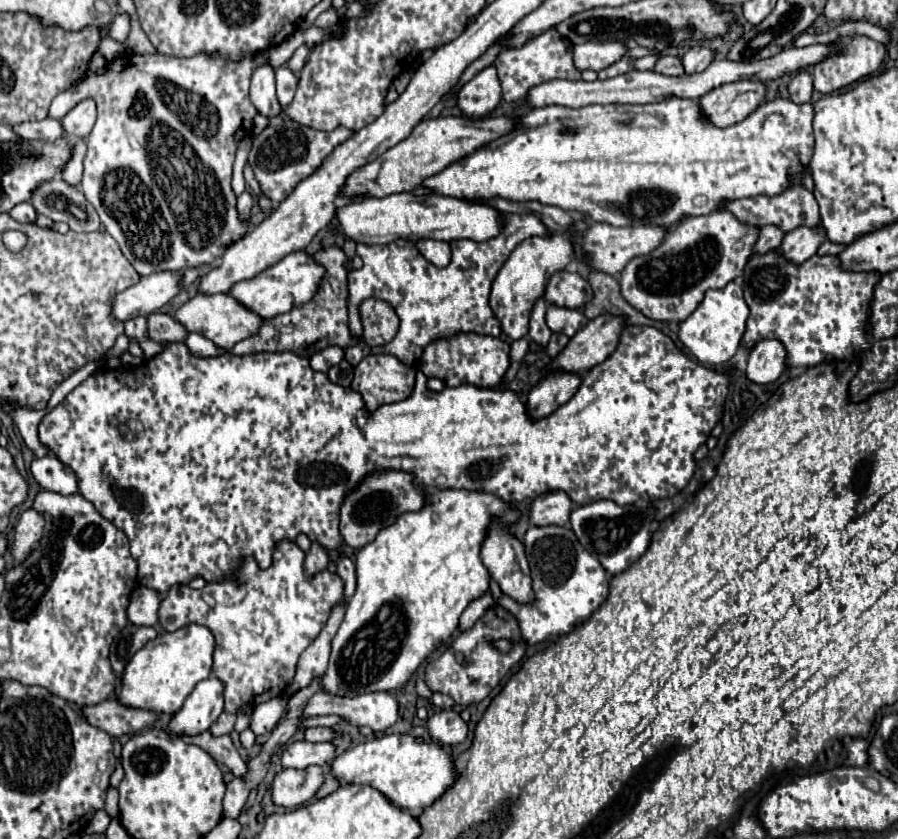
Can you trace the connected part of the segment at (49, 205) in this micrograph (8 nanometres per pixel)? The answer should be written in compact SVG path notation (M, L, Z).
M51 179L41 183L31 193L31 205L37 213L47 215L53 221L67 223L71 231L99 229L99 217L93 205L89 205L79 187L73 187L63 179Z

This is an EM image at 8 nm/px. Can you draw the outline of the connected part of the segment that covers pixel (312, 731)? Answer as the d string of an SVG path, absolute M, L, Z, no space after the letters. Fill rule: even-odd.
M309 727L309 729L305 729L303 739L305 741L311 741L311 743L331 741L331 739L335 739L335 731L329 729L329 727Z

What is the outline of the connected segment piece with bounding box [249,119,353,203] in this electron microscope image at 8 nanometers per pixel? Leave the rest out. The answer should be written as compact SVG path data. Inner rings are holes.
M291 119L277 121L275 125L265 127L255 139L253 149L249 153L249 163L255 171L255 177L259 181L261 193L271 199L273 203L281 203L299 181L307 179L311 173L317 171L317 167L323 163L323 159L343 141L347 141L353 135L351 129L337 127L333 131L317 131L305 125L297 125Z

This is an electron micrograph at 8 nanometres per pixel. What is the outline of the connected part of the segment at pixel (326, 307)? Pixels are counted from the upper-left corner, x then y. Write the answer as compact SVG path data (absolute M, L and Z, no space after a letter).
M329 247L329 249L321 249L313 257L315 257L315 261L321 261L321 265L325 265L325 269L327 269L327 275L325 275L317 295L309 303L295 307L285 315L267 319L257 335L253 335L245 341L239 341L231 349L233 355L249 355L249 353L263 353L263 351L271 351L271 353L291 351L291 353L297 353L299 357L311 357L313 353L317 353L325 347L331 347L331 345L347 349L353 343L357 343L357 337L351 337L349 325L347 325L349 293L347 293L347 271L343 267L345 253L339 247Z

